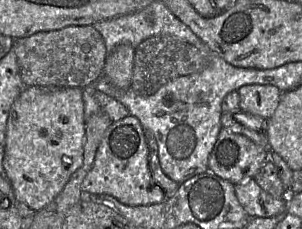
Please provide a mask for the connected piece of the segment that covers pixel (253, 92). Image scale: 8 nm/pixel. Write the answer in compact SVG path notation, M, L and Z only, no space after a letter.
M251 84L238 89L239 109L268 119L277 108L282 92L274 85Z

